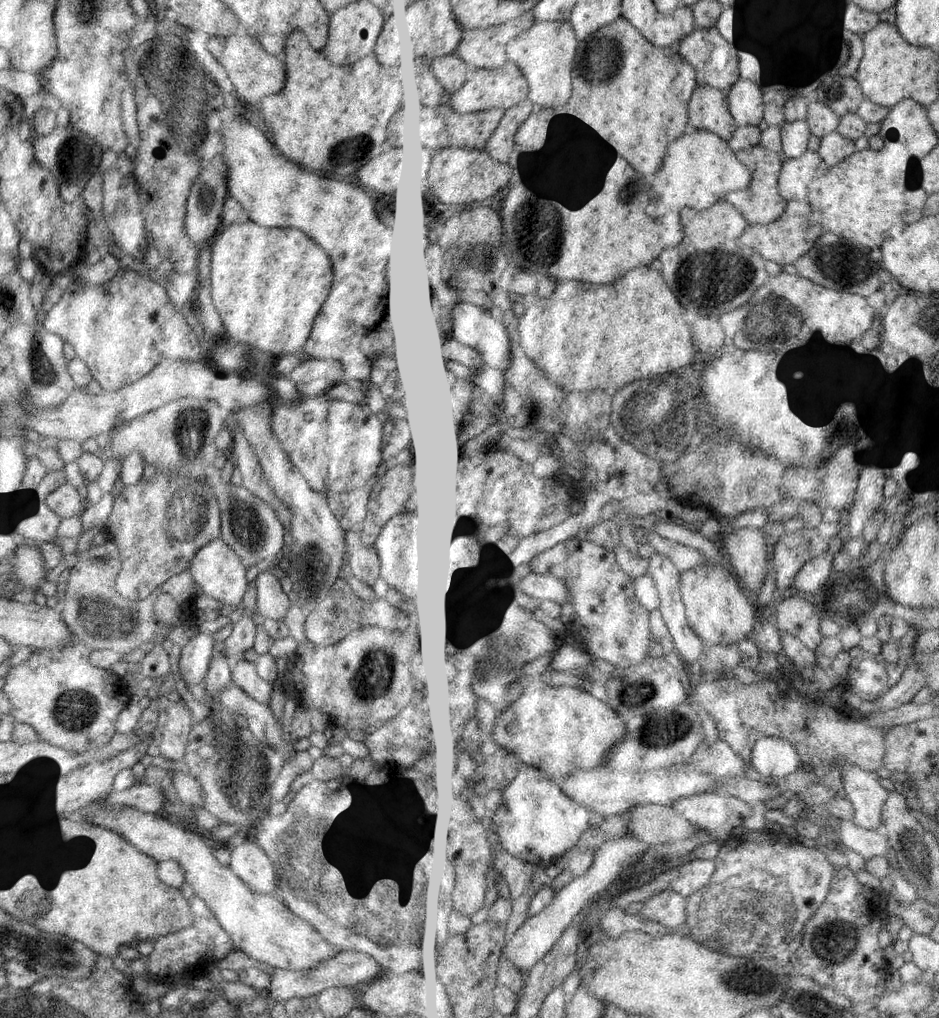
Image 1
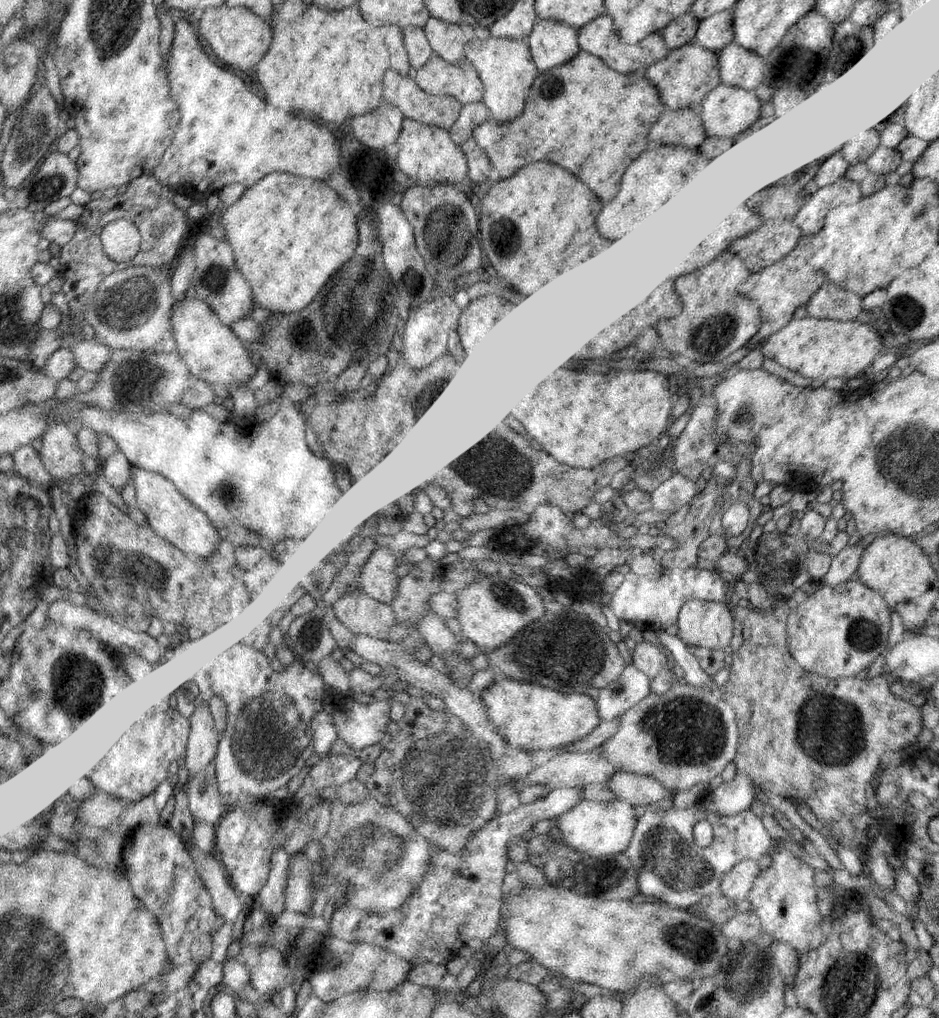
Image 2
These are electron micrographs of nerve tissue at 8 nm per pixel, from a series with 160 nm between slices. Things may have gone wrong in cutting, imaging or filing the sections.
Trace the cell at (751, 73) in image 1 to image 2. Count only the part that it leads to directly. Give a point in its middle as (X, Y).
(740, 67)

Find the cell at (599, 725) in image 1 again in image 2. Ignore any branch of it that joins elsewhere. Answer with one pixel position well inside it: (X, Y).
(532, 716)

